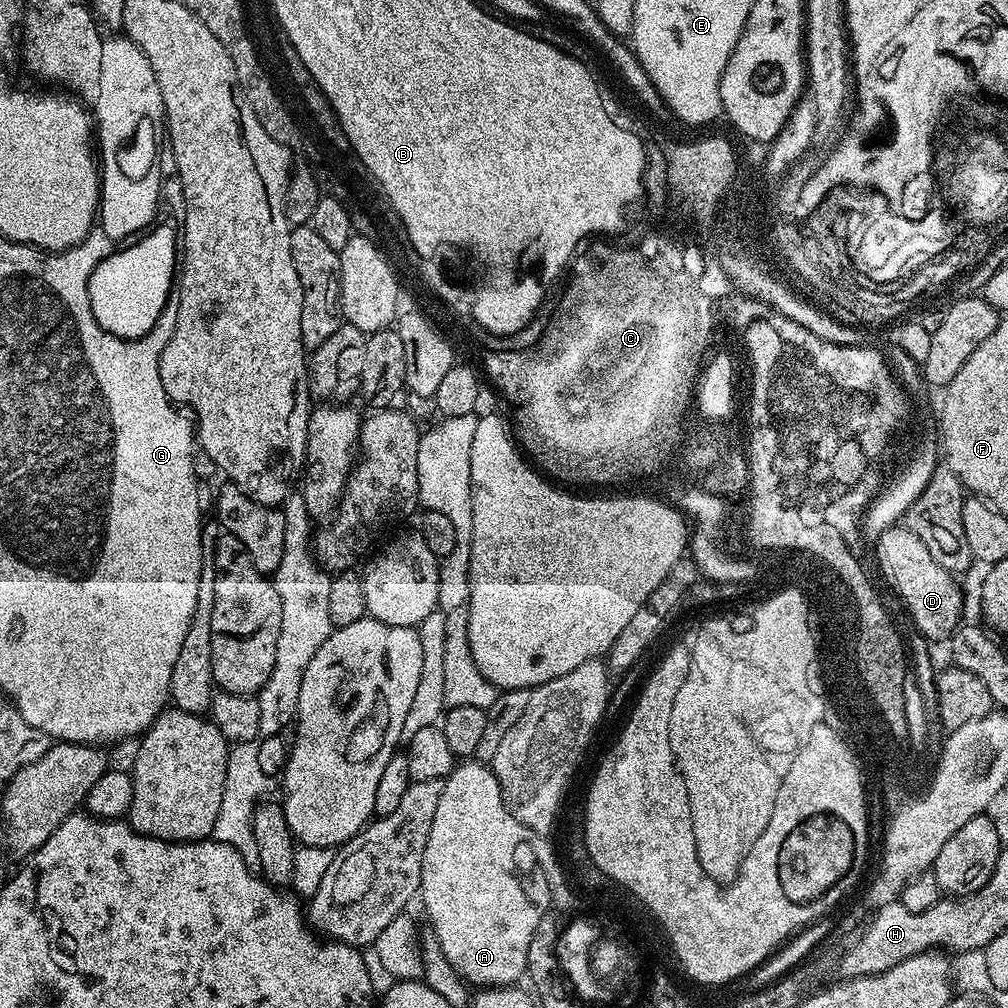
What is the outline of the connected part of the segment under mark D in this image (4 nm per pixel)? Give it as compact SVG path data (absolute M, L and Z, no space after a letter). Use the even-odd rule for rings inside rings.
M895 526L886 530L875 549L880 564L879 575L892 587L893 594L904 603L909 618L916 623L915 631L929 642L951 641L957 628L962 624L960 615L964 612L964 596L960 593L959 586L956 585L957 577L942 566L938 566L938 562L934 562L934 557L930 555L930 550L926 550L922 538L918 538L918 534L914 534L906 526Z

